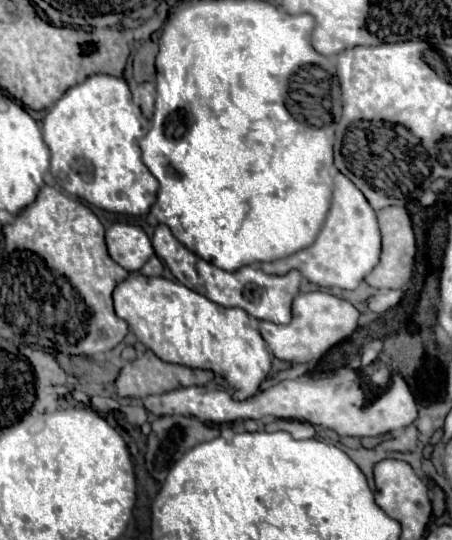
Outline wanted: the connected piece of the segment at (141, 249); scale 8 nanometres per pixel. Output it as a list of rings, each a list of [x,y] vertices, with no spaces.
[[[114,223],[106,231],[110,257],[126,271],[138,271],[154,253],[146,231],[132,223]]]

